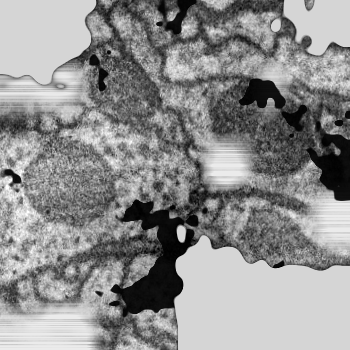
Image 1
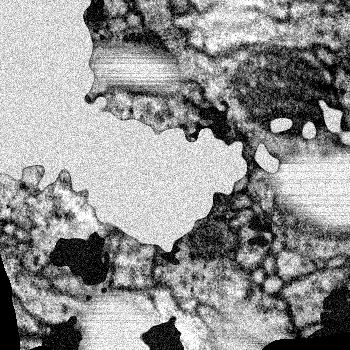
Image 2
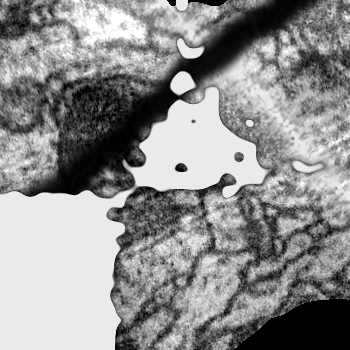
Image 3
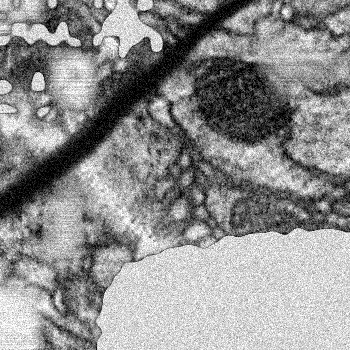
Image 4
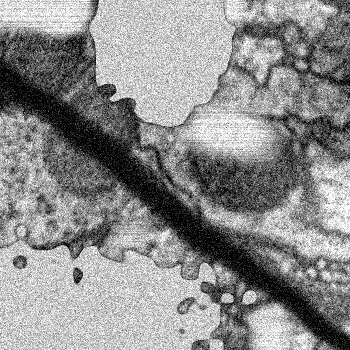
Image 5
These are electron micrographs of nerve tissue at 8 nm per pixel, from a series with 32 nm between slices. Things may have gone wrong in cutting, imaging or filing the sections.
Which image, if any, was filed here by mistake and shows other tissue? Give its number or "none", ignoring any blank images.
none

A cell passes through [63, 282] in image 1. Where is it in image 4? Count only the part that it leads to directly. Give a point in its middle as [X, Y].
[30, 272]

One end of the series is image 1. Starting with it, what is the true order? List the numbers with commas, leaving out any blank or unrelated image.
1, 5, 2, 3, 4

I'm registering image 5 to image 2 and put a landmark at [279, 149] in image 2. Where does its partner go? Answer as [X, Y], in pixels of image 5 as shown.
[230, 223]

